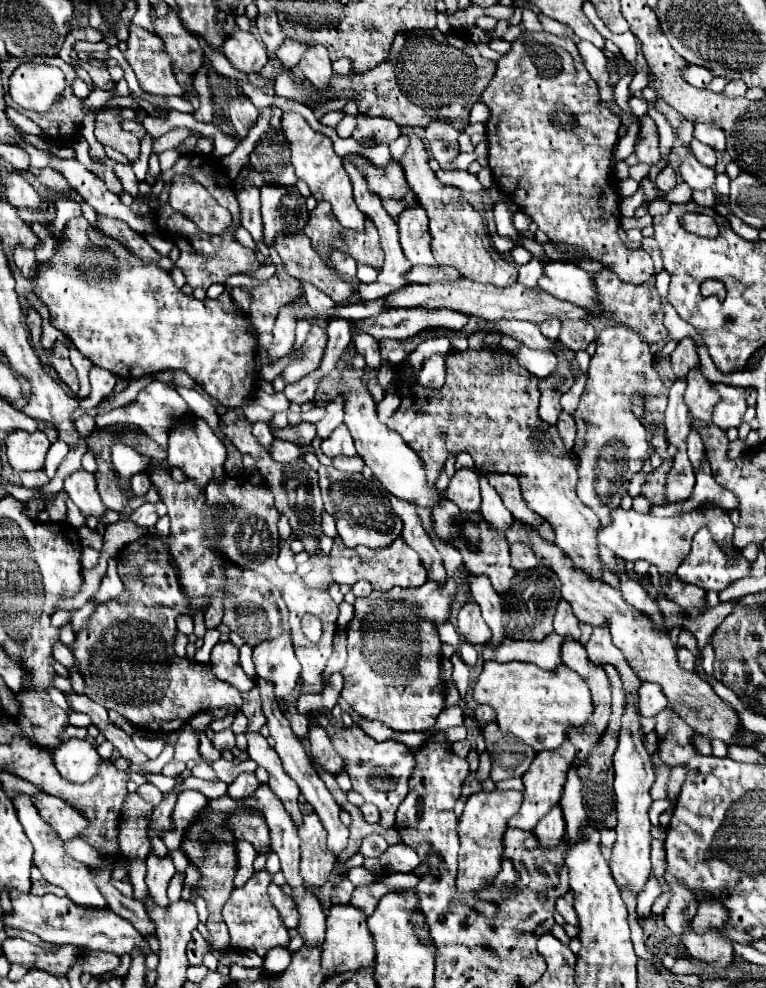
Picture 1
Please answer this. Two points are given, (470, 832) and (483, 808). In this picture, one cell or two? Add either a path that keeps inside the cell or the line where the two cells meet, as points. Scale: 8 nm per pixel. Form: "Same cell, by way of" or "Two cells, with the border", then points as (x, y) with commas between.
Same cell, by way of (483, 822)

